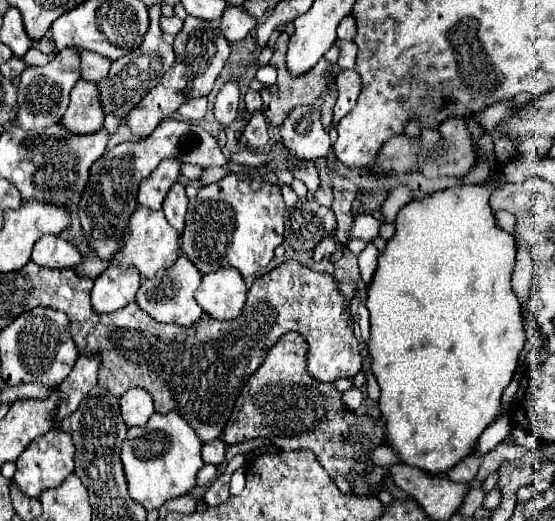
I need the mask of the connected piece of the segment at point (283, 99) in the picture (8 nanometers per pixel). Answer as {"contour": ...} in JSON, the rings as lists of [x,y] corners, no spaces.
{"contour":[[[281,33],[277,43],[275,43],[275,53],[271,57],[271,65],[277,67],[279,71],[279,77],[277,77],[277,91],[271,91],[269,87],[263,87],[261,89],[261,97],[263,97],[263,113],[265,117],[273,123],[273,125],[281,125],[283,119],[287,117],[287,113],[297,107],[297,105],[313,105],[319,97],[323,97],[327,93],[327,85],[329,85],[329,79],[337,79],[341,67],[335,65],[335,63],[329,63],[327,59],[321,59],[311,71],[299,75],[299,77],[293,77],[285,65],[285,57],[287,57],[287,45],[289,45],[289,35],[287,33]]]}

